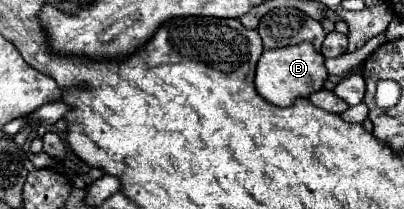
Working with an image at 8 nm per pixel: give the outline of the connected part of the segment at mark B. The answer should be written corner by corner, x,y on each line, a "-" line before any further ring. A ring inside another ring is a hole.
302,42
288,48
270,48
264,50
258,66
256,66
256,92
276,104
276,106
290,106
296,98
306,98
312,92
320,90
324,86
324,80
328,78
328,70
324,68
324,56
312,48
312,44

